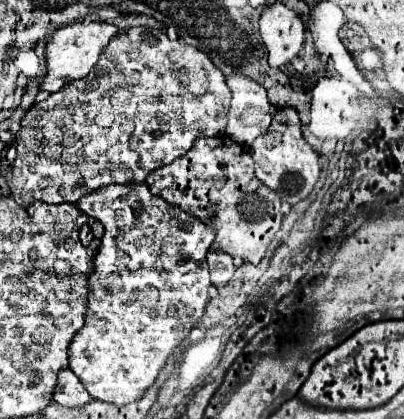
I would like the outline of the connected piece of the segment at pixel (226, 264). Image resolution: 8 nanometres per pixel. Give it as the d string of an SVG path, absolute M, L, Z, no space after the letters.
M209 250L207 262L209 262L209 272L211 272L211 282L215 286L223 286L231 280L231 276L235 272L235 264L233 264L233 258L227 252Z

